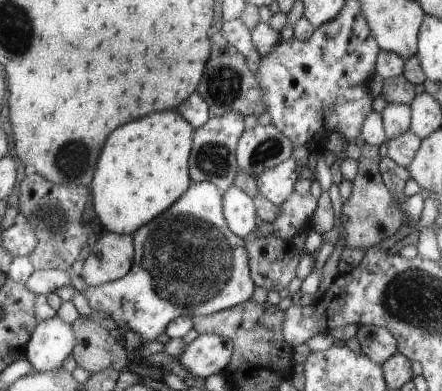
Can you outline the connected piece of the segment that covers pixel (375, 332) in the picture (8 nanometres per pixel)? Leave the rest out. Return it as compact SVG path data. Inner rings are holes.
M360 325L356 337L363 355L370 357L377 365L383 365L389 357L398 352L397 340L385 327Z

